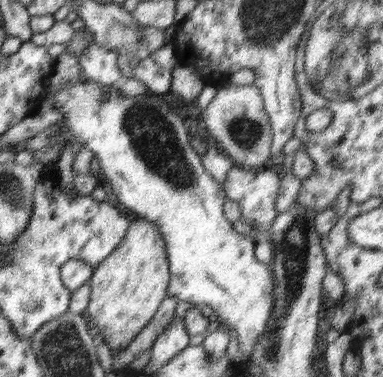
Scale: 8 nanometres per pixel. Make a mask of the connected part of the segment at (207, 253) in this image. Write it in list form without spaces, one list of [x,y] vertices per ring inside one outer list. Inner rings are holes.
[[[83,77],[56,93],[53,109],[64,113],[62,122],[70,127],[72,142],[88,148],[98,158],[102,168],[100,174],[103,179],[110,181],[110,188],[120,204],[120,210],[132,219],[141,216],[157,224],[165,242],[170,271],[167,296],[197,306],[212,307],[218,320],[228,323],[237,332],[240,354],[248,361],[274,308],[272,265],[260,263],[256,259],[254,241],[238,234],[224,216],[223,204],[227,196],[222,185],[206,172],[200,156],[191,147],[188,127],[183,118],[176,116],[171,107],[168,108],[168,102],[164,102],[162,96],[148,96],[145,92],[126,96],[121,93],[120,85],[104,86],[97,80]]]

